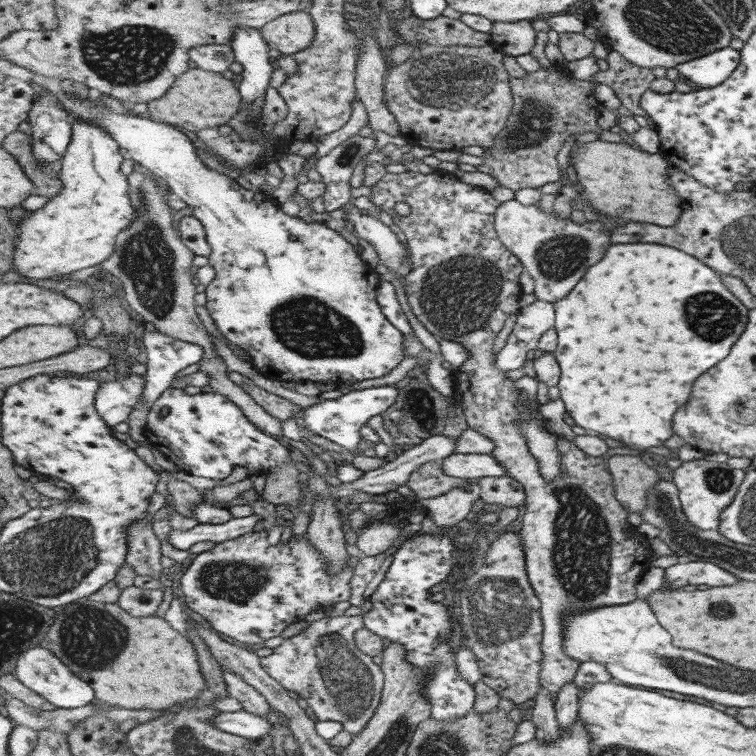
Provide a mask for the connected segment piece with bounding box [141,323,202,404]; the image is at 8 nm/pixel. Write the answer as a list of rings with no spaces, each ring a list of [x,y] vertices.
[[[143,323],[142,330],[144,332],[142,343],[148,360],[147,373],[145,374],[147,376],[147,386],[141,400],[153,404],[167,388],[173,386],[173,380],[177,378],[177,374],[181,370],[185,370],[187,366],[197,364],[201,360],[202,351],[199,344],[177,339],[169,333],[159,331],[153,325]]]

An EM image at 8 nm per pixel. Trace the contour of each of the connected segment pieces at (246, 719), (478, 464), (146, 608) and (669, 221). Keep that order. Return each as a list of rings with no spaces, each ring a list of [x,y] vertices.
[[[243,710],[225,712],[213,719],[215,719],[215,722],[213,722],[215,727],[253,740],[261,740],[265,736],[269,736],[274,731],[273,728],[275,728],[269,718]]]
[[[455,454],[442,460],[447,476],[478,480],[486,476],[507,475],[507,468],[493,454]]]
[[[130,586],[123,589],[118,603],[129,613],[144,617],[154,615],[165,600],[163,588],[149,589]]]
[[[607,135],[581,145],[573,141],[570,148],[569,156],[572,157],[572,160],[569,158],[569,162],[573,164],[577,180],[584,186],[584,192],[579,193],[579,197],[571,203],[573,210],[581,210],[587,215],[588,219],[593,219],[593,211],[599,211],[627,223],[653,224],[655,227],[674,226],[679,214],[681,214],[680,199],[672,186],[666,184],[669,165],[659,153],[650,154],[635,150],[635,148],[625,146],[625,143],[613,142]]]

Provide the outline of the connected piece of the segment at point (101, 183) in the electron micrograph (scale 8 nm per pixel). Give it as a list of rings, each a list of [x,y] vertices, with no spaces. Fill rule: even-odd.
[[[83,120],[72,121],[72,143],[63,157],[60,173],[64,190],[43,208],[27,215],[19,227],[14,265],[21,276],[43,280],[59,274],[71,274],[83,268],[97,266],[113,255],[120,233],[132,226],[134,216],[137,215],[130,200],[129,177],[121,172],[123,154],[119,147],[119,142],[105,128],[87,124]]]

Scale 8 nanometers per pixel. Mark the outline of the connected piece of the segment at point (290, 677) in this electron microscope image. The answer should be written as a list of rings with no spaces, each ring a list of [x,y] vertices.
[[[364,615],[325,616],[313,621],[264,659],[266,672],[303,698],[319,721],[341,722],[343,730],[355,736],[365,730],[376,715],[385,686],[382,666],[375,664],[356,644],[356,633],[366,627]]]

